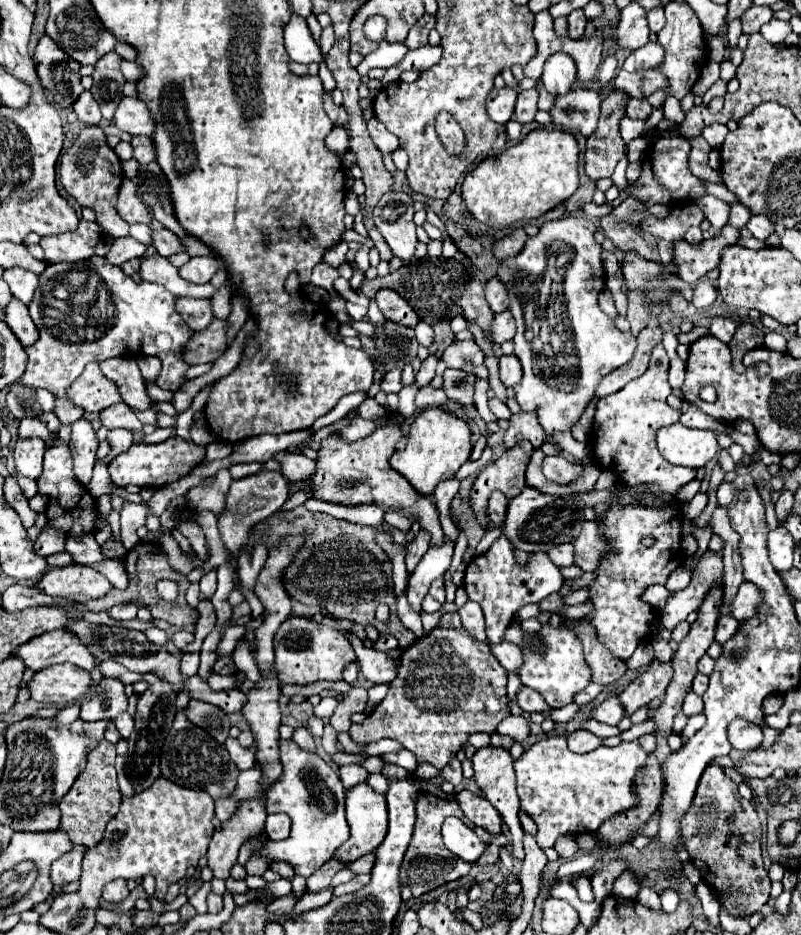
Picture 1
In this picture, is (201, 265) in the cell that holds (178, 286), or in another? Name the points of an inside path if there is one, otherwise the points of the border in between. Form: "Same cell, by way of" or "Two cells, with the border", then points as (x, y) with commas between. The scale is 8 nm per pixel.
Two cells, with the border (179, 269), (179, 274), (185, 280), (193, 282), (193, 284), (201, 285), (207, 284), (207, 282), (211, 281)

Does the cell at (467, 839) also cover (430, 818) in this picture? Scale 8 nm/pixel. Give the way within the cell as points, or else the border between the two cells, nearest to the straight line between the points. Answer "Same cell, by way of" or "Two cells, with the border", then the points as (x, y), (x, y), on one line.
Two cells, with the border (468, 823), (455, 816), (449, 816), (445, 821), (442, 821), (441, 832), (444, 845), (456, 857), (472, 863)

